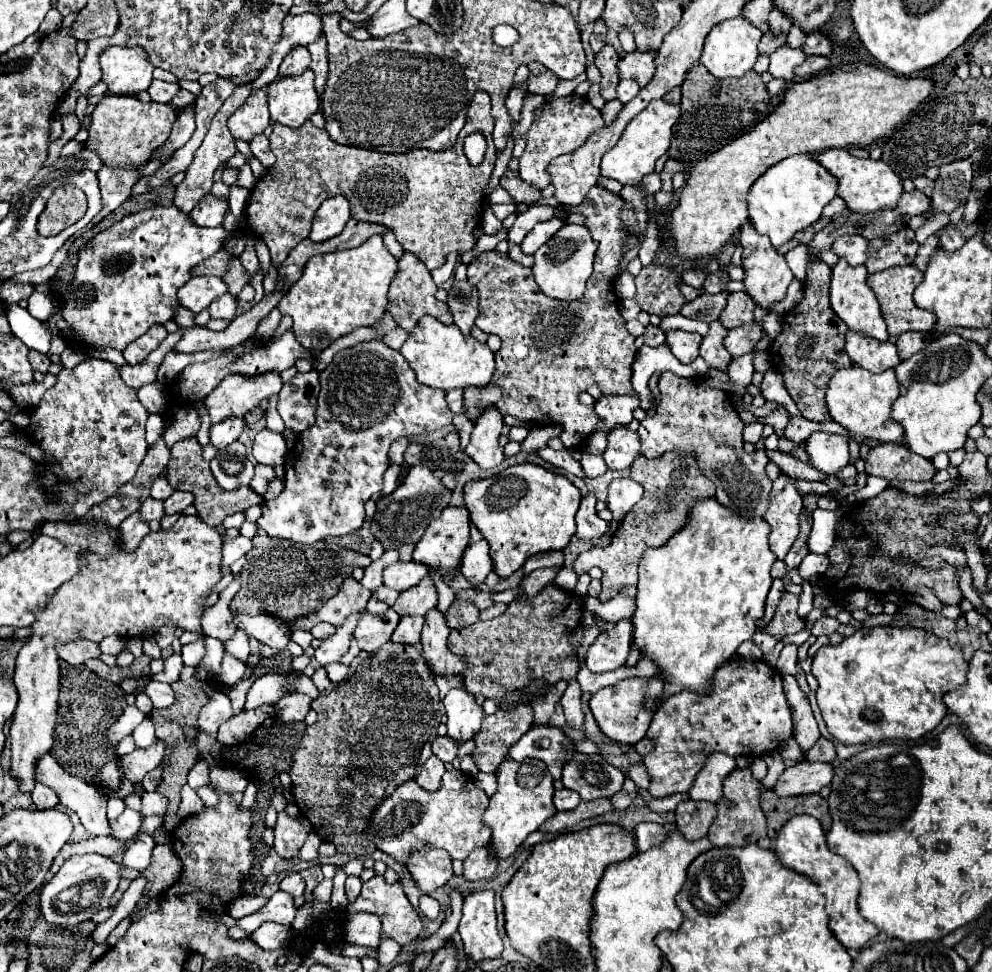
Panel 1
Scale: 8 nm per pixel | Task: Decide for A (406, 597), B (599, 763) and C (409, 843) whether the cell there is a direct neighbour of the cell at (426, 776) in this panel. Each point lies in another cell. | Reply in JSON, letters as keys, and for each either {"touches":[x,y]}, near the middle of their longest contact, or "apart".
{"A":"apart","B":"apart","C":{"touches":[427,789]}}

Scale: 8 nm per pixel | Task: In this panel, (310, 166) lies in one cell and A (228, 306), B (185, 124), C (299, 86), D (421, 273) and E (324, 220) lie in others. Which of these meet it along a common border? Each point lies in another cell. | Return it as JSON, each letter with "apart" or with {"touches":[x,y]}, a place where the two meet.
{"A":"apart","B":"apart","C":{"touches":[290,126]},"D":{"touches":[418,258]},"E":{"touches":[323,201]}}

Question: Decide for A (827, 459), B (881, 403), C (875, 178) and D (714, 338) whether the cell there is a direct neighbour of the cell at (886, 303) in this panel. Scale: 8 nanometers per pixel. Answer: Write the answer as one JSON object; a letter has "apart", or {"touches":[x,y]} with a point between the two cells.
{"A":"apart","B":"apart","C":"apart","D":"apart"}

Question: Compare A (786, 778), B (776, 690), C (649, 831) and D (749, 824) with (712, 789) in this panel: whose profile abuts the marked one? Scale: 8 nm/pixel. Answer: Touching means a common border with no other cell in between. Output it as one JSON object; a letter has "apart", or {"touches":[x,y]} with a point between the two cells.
{"A":"apart","B":{"touches":[705,763]},"C":"apart","D":{"touches":[723,783]}}

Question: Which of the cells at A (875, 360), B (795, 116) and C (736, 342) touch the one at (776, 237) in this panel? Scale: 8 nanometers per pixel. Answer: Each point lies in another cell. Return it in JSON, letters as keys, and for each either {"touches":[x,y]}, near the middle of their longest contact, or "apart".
{"A":"apart","B":{"touches":[767,170]},"C":"apart"}

